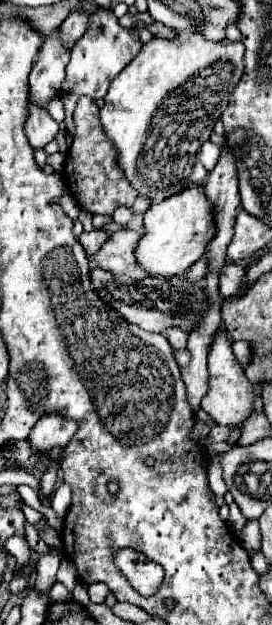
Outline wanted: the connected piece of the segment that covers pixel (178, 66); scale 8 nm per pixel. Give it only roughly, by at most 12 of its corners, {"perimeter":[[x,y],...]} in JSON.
{"perimeter":[[242,42],[142,46],[100,124],[138,196],[206,182],[198,160]]}

